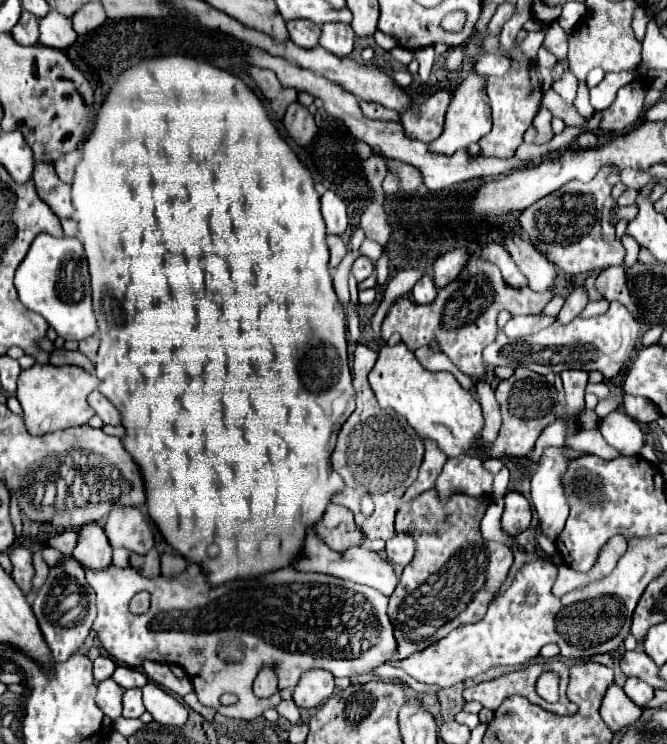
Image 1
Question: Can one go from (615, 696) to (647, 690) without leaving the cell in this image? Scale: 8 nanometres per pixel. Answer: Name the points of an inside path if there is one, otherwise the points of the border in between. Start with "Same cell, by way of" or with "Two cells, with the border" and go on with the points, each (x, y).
Two cells, with the border (623, 687), (624, 692), (626, 692), (626, 694), (639, 707), (643, 708)

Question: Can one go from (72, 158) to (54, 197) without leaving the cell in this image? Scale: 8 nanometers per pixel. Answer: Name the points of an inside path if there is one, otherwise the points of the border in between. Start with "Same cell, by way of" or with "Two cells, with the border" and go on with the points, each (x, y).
Two cells, with the border (54, 163), (54, 168), (56, 174), (58, 175), (58, 178), (61, 181), (64, 181), (65, 183), (71, 183)

